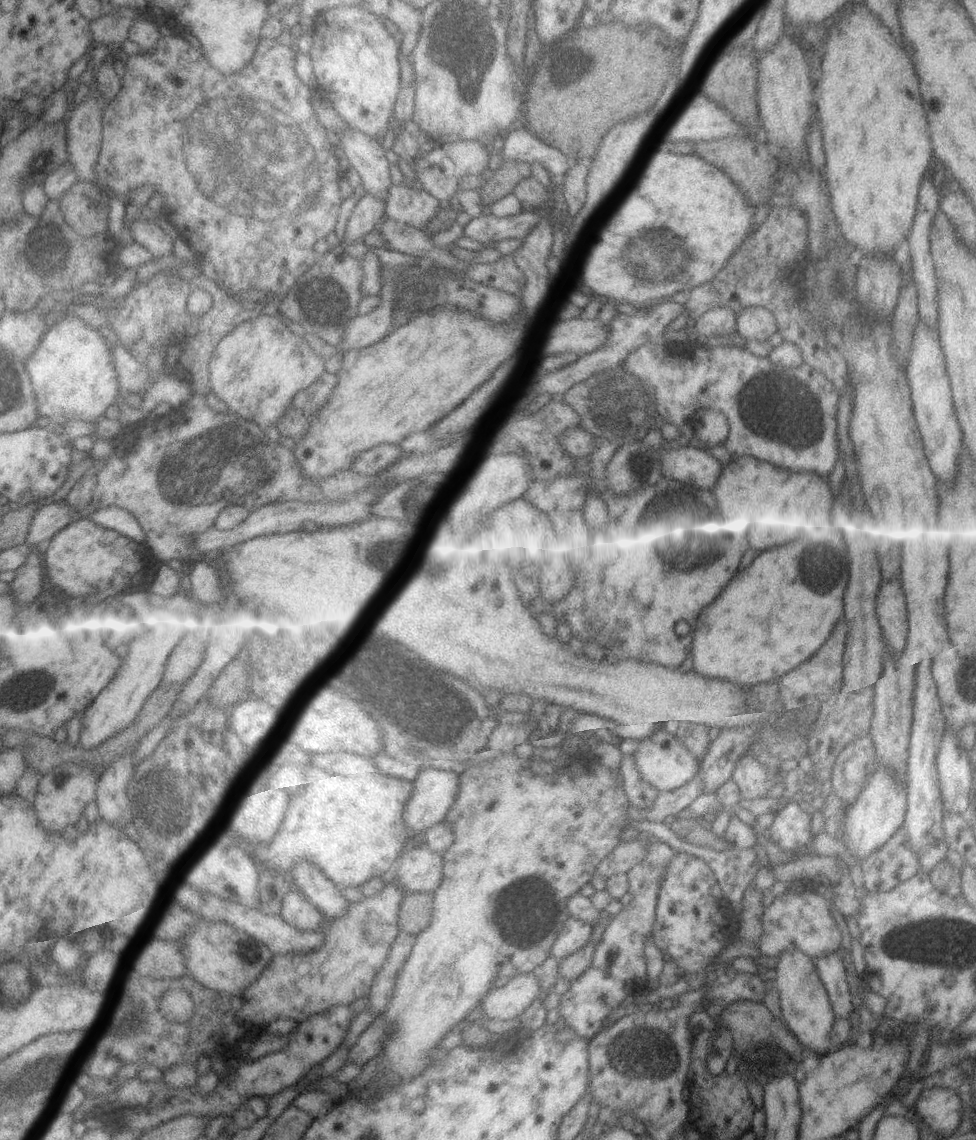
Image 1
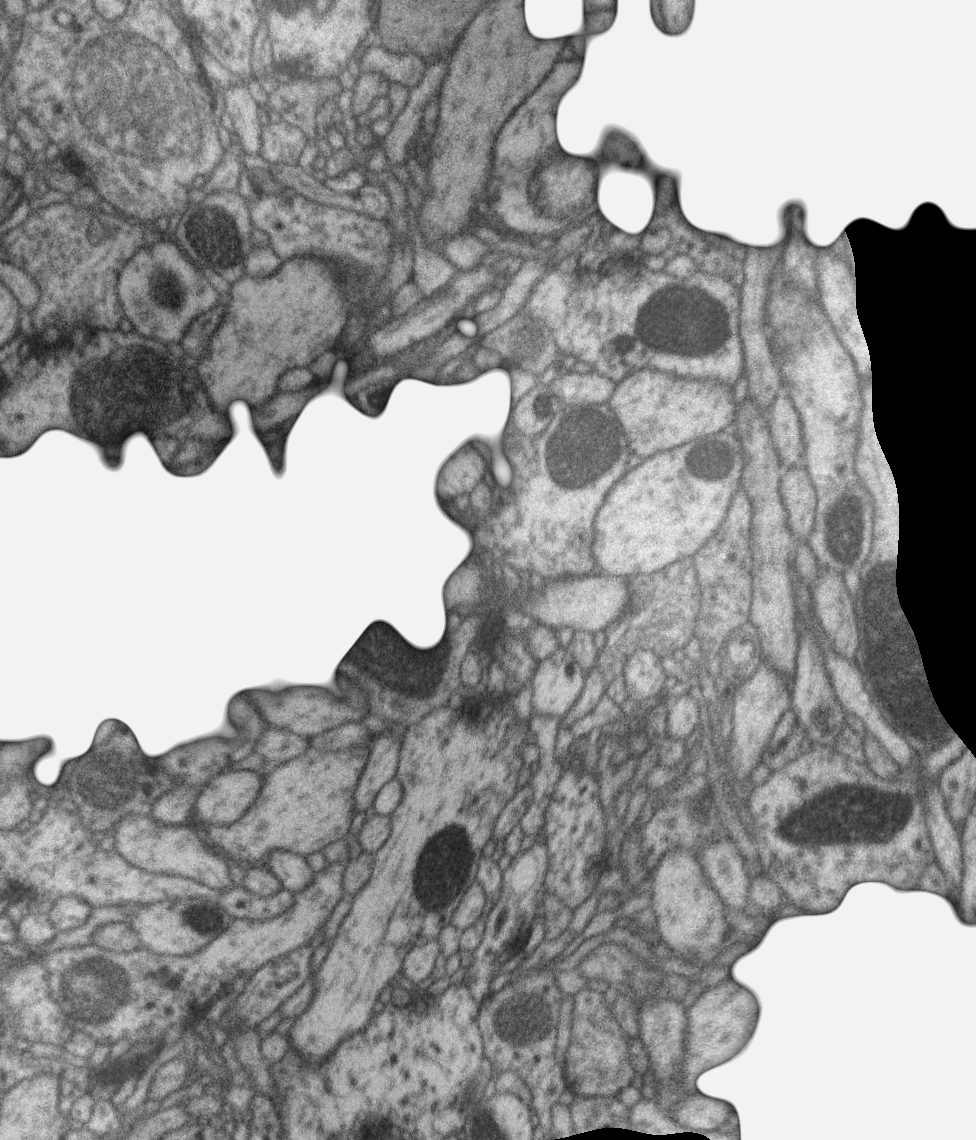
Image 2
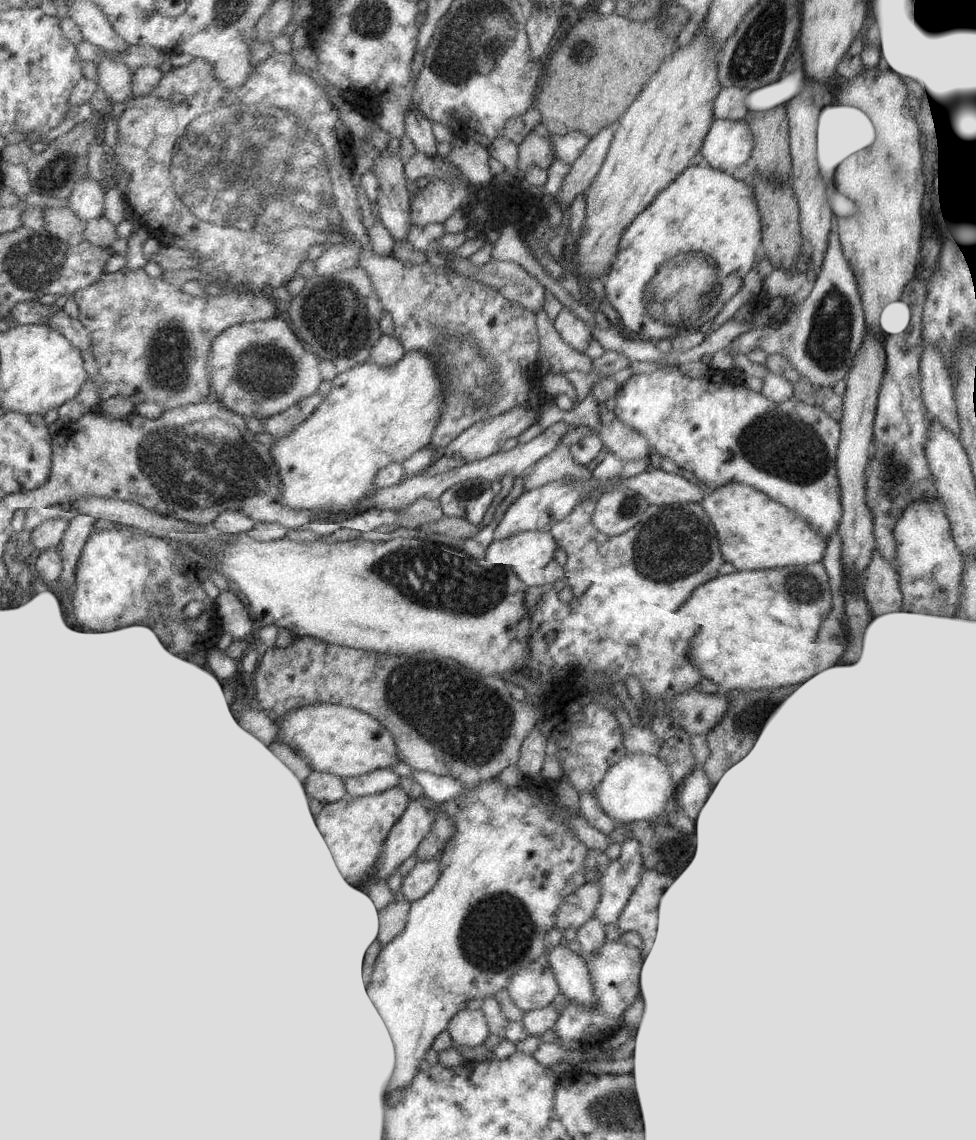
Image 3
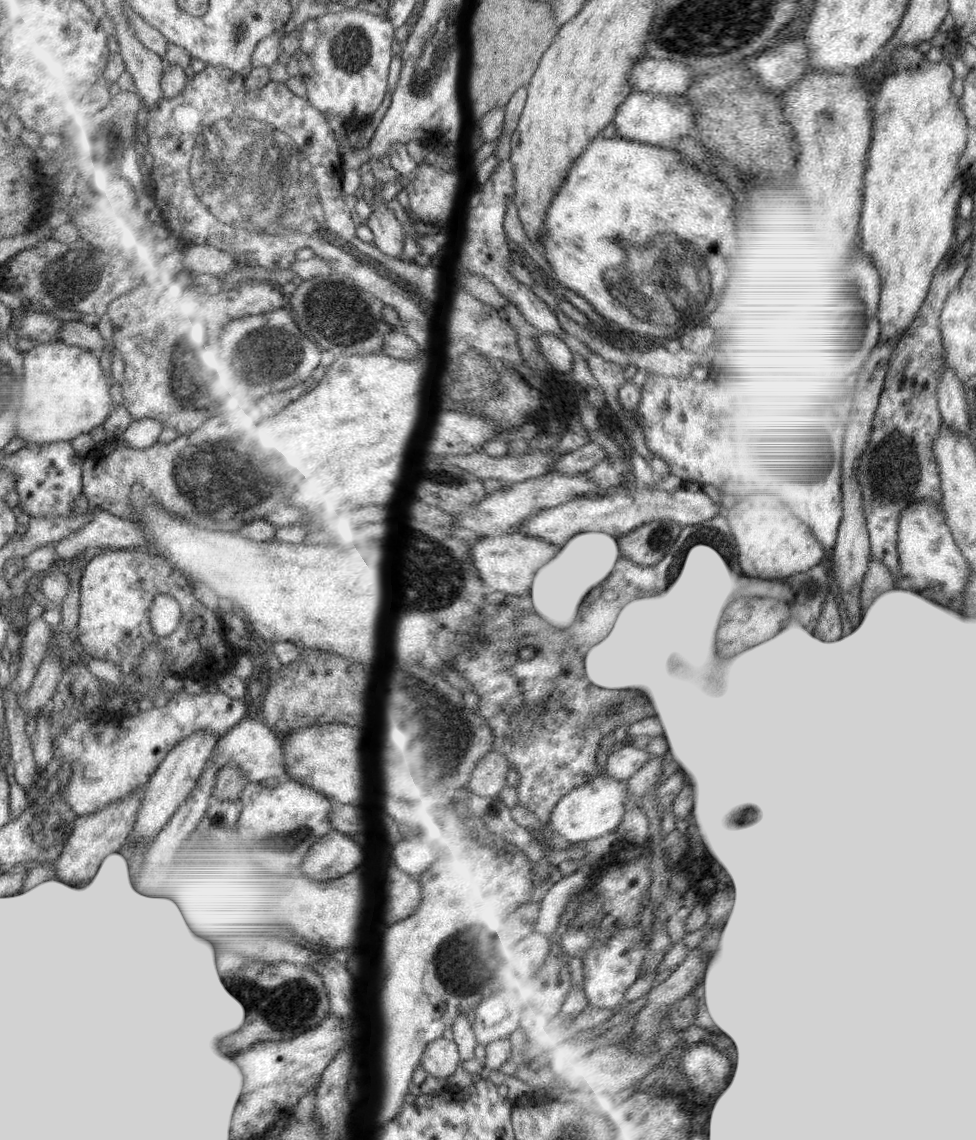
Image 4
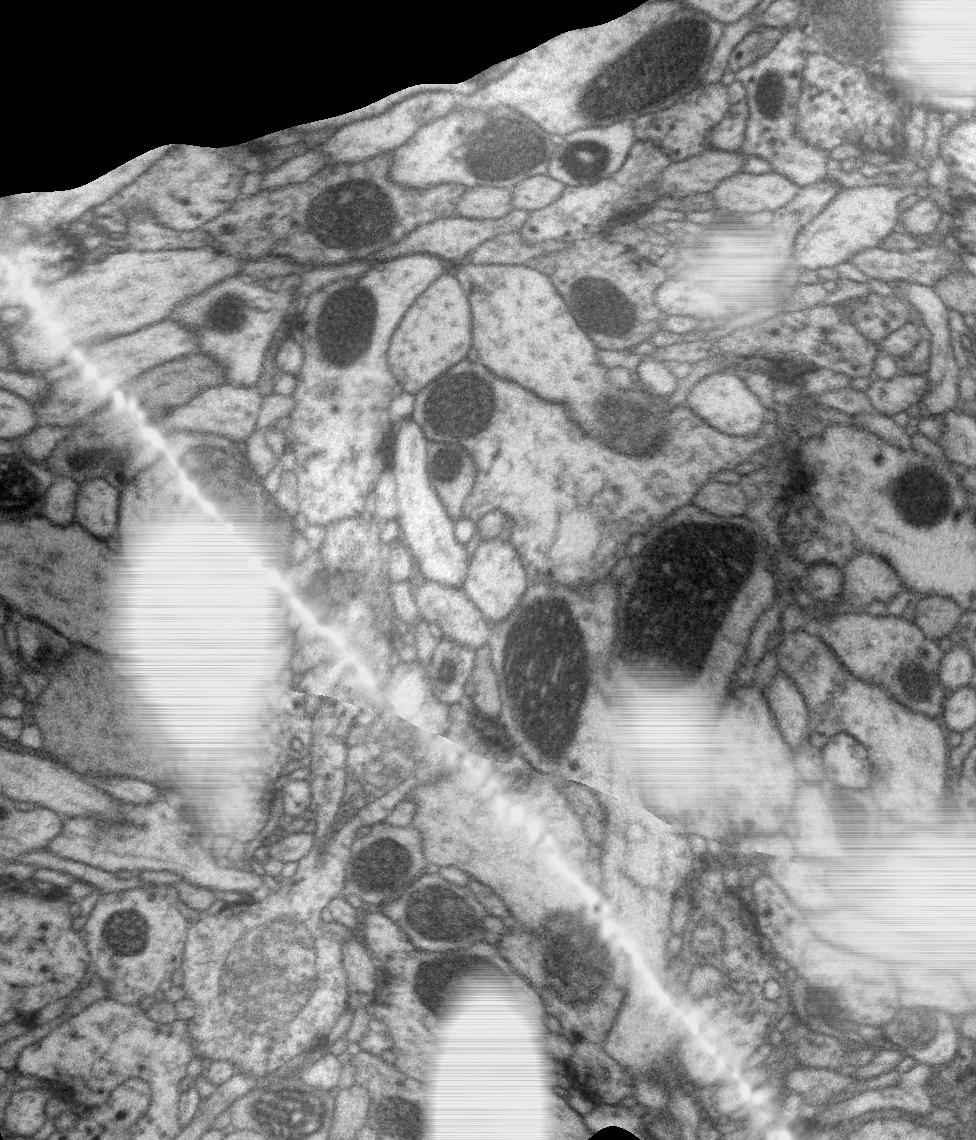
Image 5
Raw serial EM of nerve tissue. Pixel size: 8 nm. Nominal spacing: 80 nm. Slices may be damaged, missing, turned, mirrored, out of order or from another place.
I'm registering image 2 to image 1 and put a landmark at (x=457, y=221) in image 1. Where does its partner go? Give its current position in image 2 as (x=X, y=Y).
(x=320, y=151)

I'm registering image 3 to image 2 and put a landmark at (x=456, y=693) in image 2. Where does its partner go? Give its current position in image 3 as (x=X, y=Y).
(x=512, y=762)

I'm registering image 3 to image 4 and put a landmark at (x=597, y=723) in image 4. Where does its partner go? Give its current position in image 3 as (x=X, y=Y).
(x=619, y=702)

